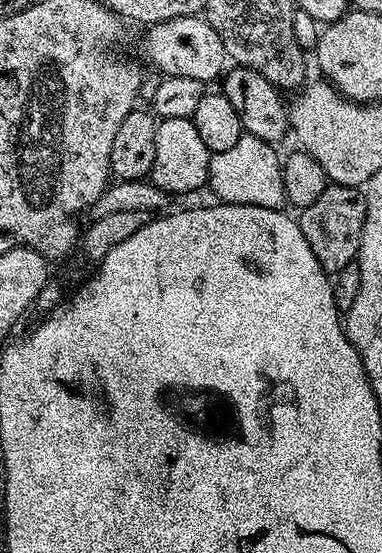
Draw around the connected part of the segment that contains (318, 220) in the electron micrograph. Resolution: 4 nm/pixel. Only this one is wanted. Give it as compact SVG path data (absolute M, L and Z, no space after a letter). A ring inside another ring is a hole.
M330 183L326 191L310 207L299 210L298 220L302 235L310 243L310 249L329 275L334 275L346 263L357 260L362 239L362 227L366 223L366 203L359 188Z

